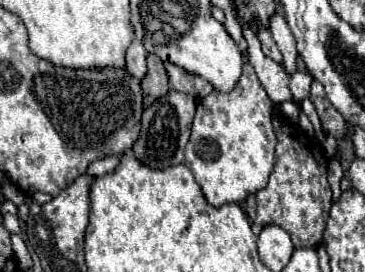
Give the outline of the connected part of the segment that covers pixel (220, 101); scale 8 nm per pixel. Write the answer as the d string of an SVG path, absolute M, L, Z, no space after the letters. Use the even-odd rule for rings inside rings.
M245 63L243 75L233 91L213 91L199 101L191 139L185 149L185 165L193 171L195 181L213 207L241 203L269 181L277 145L271 127L271 107L273 101L267 97L249 63Z

